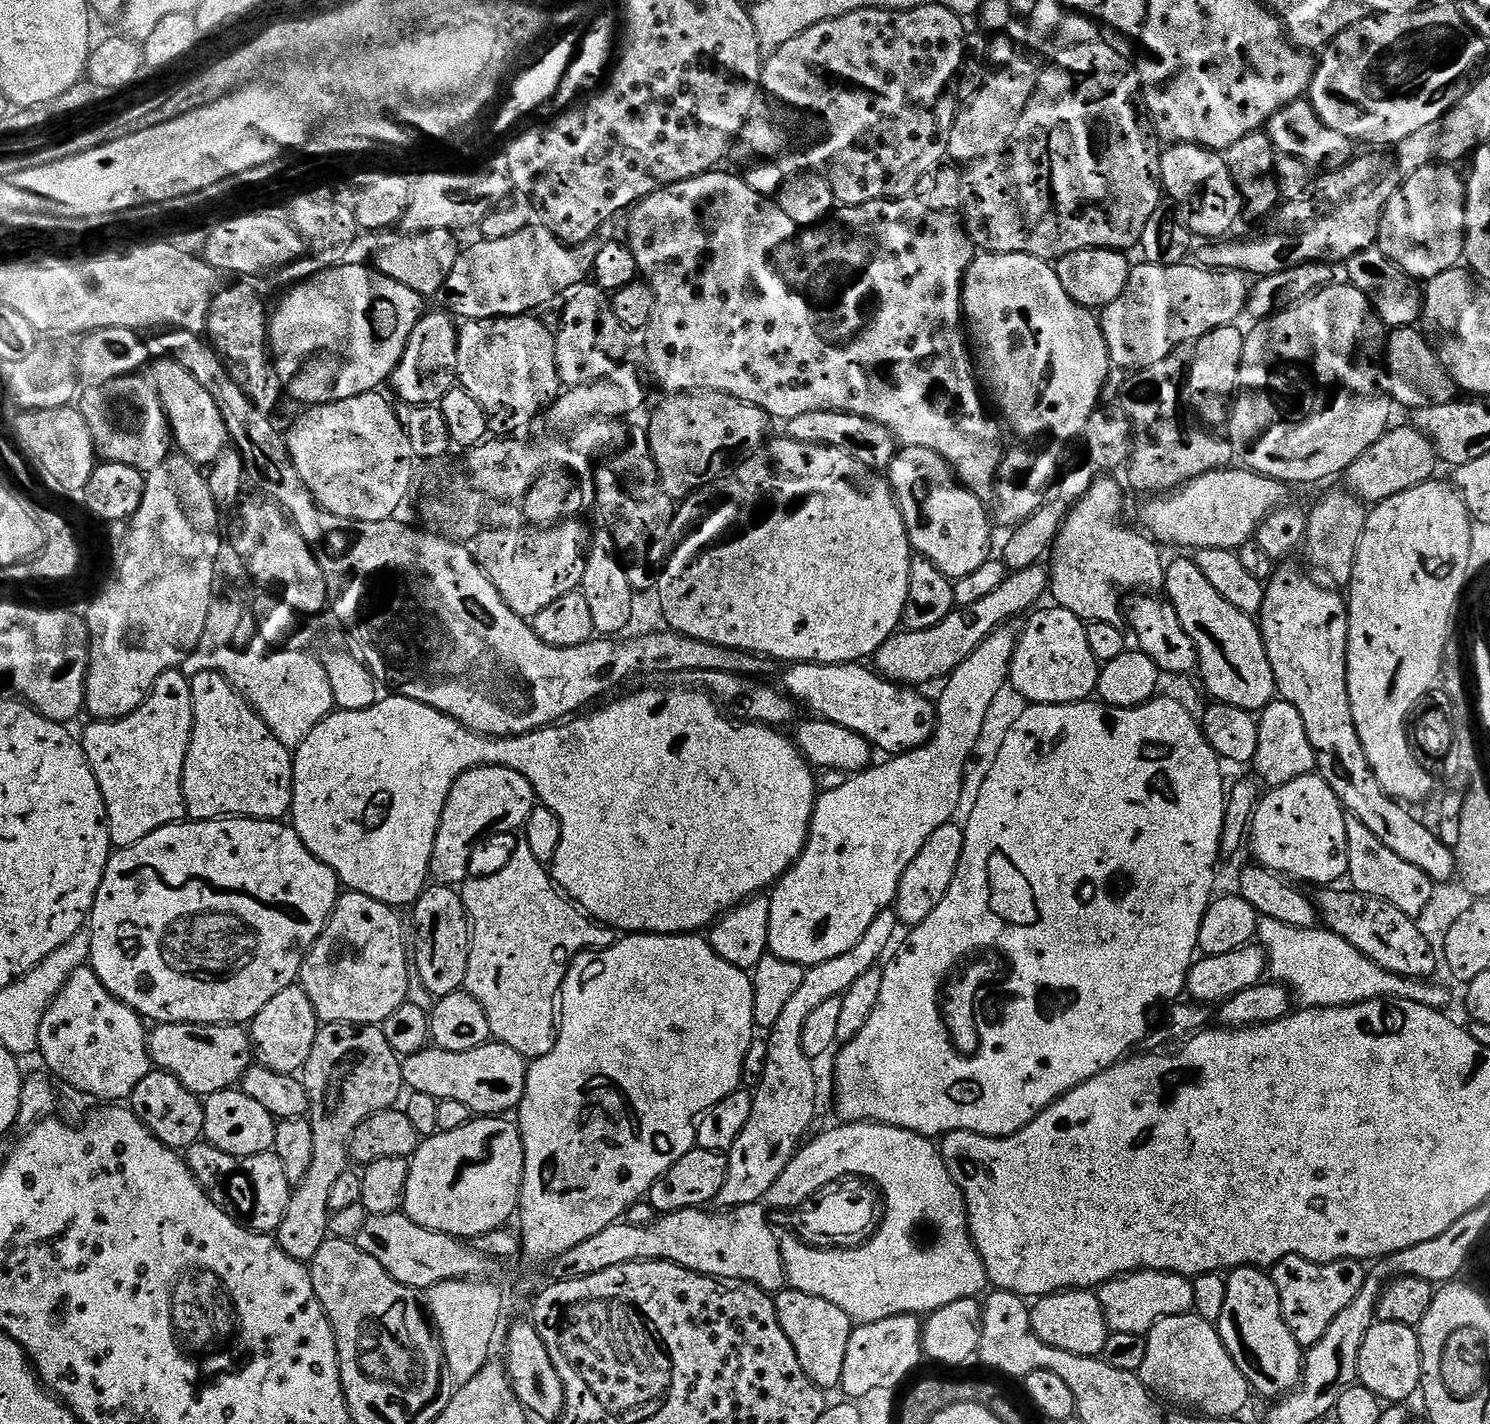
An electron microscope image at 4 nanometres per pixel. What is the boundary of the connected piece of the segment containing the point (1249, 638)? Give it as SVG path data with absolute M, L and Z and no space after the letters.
M1195 559L1176 560L1164 570L1163 595L1178 614L1182 630L1190 634L1200 659L1198 676L1204 679L1213 701L1229 704L1238 710L1259 714L1267 704L1277 699L1274 670L1266 654L1259 623L1253 617L1242 614L1198 570Z

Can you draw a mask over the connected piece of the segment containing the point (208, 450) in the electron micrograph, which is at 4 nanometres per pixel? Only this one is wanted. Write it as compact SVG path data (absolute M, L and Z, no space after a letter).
M167 358L157 361L156 365L151 365L150 379L168 416L172 439L179 455L190 458L198 465L211 466L218 454L222 454L230 444L226 422L222 422L222 414L218 406L214 406L214 398L210 398L210 394L206 394L206 389L197 382L194 374L178 366L178 362Z

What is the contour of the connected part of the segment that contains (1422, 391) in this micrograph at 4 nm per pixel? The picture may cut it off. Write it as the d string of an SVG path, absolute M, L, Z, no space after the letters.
M1419 327L1393 328L1386 336L1386 384L1397 405L1407 410L1431 404L1446 404L1453 399L1454 385L1436 357L1435 347Z

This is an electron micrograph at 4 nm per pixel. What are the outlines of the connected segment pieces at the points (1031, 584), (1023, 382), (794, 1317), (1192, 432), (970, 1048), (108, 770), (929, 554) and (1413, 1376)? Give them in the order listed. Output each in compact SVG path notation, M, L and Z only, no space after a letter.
M1043 567L1009 571L1008 576L993 590L987 598L973 602L970 606L955 607L938 626L930 626L930 630L897 631L887 642L877 650L874 657L875 671L879 672L885 680L893 684L905 686L924 686L931 680L943 681L951 676L953 670L976 649L983 640L994 630L1005 627L1015 616L1023 617L1031 613L1041 603L1040 595L1047 593L1050 588L1050 576Z
M985 252L977 255L964 273L962 316L966 321L975 375L983 391L992 395L1009 426L1020 436L1052 432L1056 440L1083 437L1086 422L1090 422L1090 414L1094 414L1101 403L1100 391L1108 380L1108 347L1097 313L1083 308L1066 294L1062 282L1058 282L1055 267L1030 254Z
M791 1290L775 1293L776 1317L798 1354L798 1366L810 1378L810 1382L821 1390L840 1388L842 1365L846 1362L846 1346L850 1346L853 1323L849 1316L842 1314L838 1306L826 1302L826 1298L814 1298L814 1294L802 1294Z
M1195 343L1183 344L1170 350L1170 354L1162 358L1162 362L1154 362L1154 366L1146 366L1140 372L1131 373L1127 377L1129 380L1125 382L1124 389L1120 392L1118 404L1132 423L1132 453L1128 455L1126 465L1129 489L1132 487L1136 492L1148 492L1144 494L1167 494L1176 491L1183 484L1190 483L1202 474L1221 472L1224 468L1233 467L1234 453L1230 441L1223 435L1215 436L1212 433L1215 431L1206 430L1203 423L1191 424L1188 421L1188 416L1190 417L1188 375L1192 369L1195 353Z
M1157 695L1137 708L1112 708L1103 702L1081 702L1079 704L1033 704L1025 707L1025 712L1013 722L976 792L976 801L972 804L972 813L968 816L968 824L963 825L964 849L962 858L958 862L958 870L954 874L954 882L950 882L950 890L946 890L946 898L934 906L930 918L922 922L917 928L911 929L908 935L908 948L904 948L892 961L889 959L883 965L882 994L878 994L878 1006L874 1006L874 1014L858 1030L858 1034L848 1044L843 1045L835 1053L836 1056L836 1112L844 1122L871 1122L874 1124L889 1124L902 1130L917 1132L919 1136L929 1138L943 1138L951 1132L973 1132L983 1136L1009 1136L1018 1130L1022 1130L1038 1114L1042 1114L1044 1108L1049 1108L1055 1100L1060 1100L1069 1092L1078 1087L1082 1082L1094 1078L1105 1072L1107 1068L1114 1067L1133 1051L1135 1046L1143 1045L1145 1037L1150 1032L1148 1026L1148 1011L1155 1004L1163 1000L1172 1002L1177 999L1179 992L1185 991L1188 983L1188 972L1192 969L1198 956L1200 943L1198 942L1198 930L1202 926L1202 918L1206 914L1208 905L1214 899L1212 887L1216 884L1216 859L1222 856L1220 839L1222 838L1222 822L1224 821L1224 806L1226 803L1226 783L1224 784L1224 772L1220 769L1222 760L1217 756L1210 742L1204 736L1201 721L1180 700L1172 696Z
M173 670L158 678L147 702L138 706L138 710L120 720L89 723L89 728L85 730L84 736L82 735L84 756L102 790L110 838L117 849L134 846L142 842L142 838L154 834L154 830L167 824L179 824L185 819L184 763L192 741L193 722L191 679L185 676L183 671Z
M901 447L896 457L892 459L892 465L886 469L886 479L892 485L892 493L896 496L896 503L900 506L900 513L906 522L908 541L912 544L913 553L917 556L925 556L947 580L953 582L966 578L966 574L974 574L982 562L986 562L993 555L992 528L993 521L990 512L986 509L985 501L977 498L969 488L965 488L956 479L953 471L946 461L934 450L922 450L921 448Z
M1394 1322L1375 1323L1362 1342L1362 1350L1358 1354L1359 1383L1370 1390L1382 1402L1408 1402L1412 1395L1421 1391L1420 1375L1422 1374L1422 1354L1420 1353L1420 1337L1416 1328L1402 1326Z

